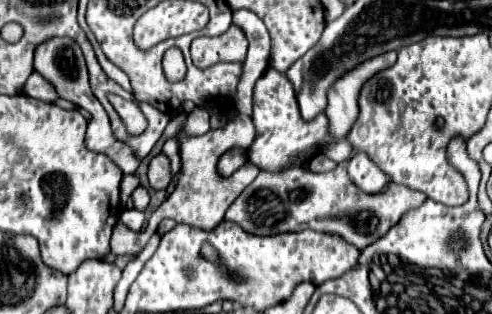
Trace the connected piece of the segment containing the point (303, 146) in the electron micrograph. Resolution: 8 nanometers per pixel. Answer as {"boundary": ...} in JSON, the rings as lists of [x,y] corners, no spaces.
{"boundary":[[[256,95],[254,97],[254,117],[252,119],[254,119],[258,135],[256,135],[256,141],[252,143],[252,147],[248,149],[248,159],[250,159],[250,163],[254,163],[260,169],[282,171],[294,161],[306,163],[308,161],[306,151],[310,147],[322,149],[326,143],[332,141],[332,137],[328,135],[326,115],[318,115],[314,121],[306,123],[300,117],[298,105],[296,105],[294,113],[290,113],[290,109],[286,105],[288,105],[286,95]]]}

